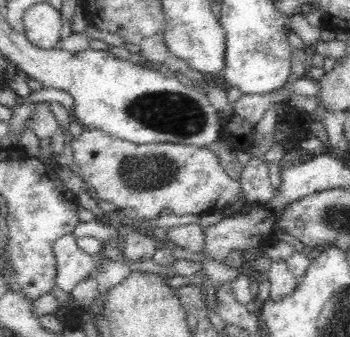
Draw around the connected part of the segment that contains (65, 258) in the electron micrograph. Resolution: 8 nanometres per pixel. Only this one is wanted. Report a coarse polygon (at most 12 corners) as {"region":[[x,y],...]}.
{"region":[[67,234],[53,245],[56,286],[70,293],[78,282],[95,278],[101,260],[121,262],[110,242],[85,254]]}

